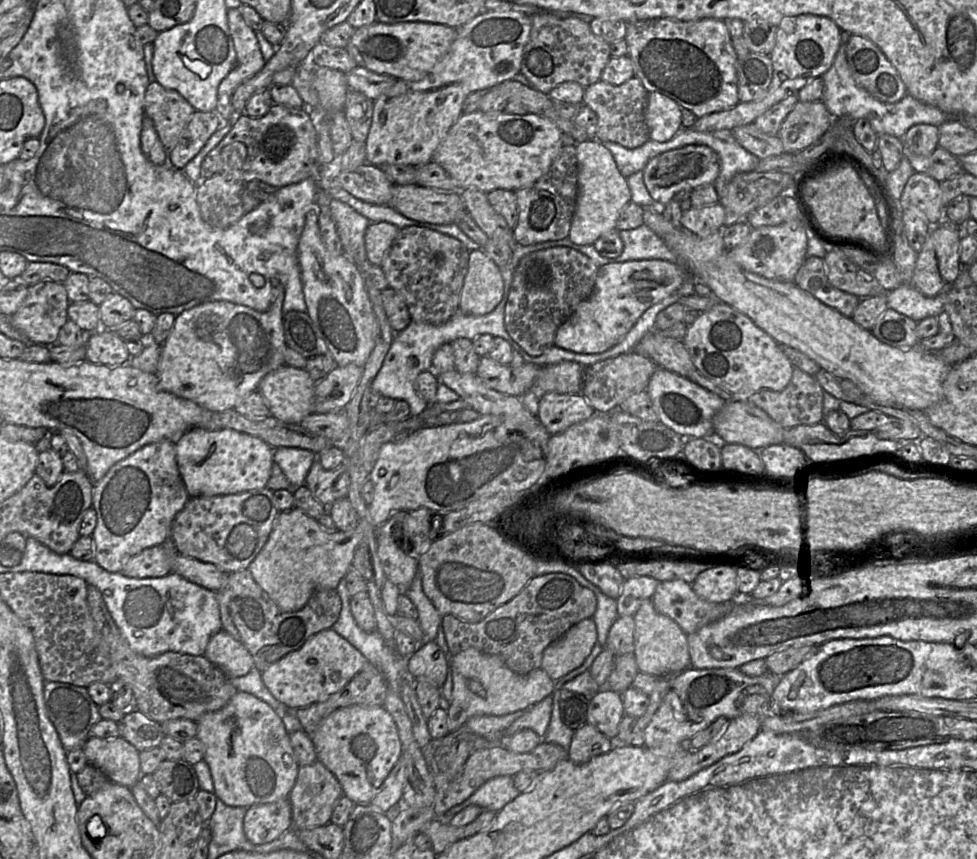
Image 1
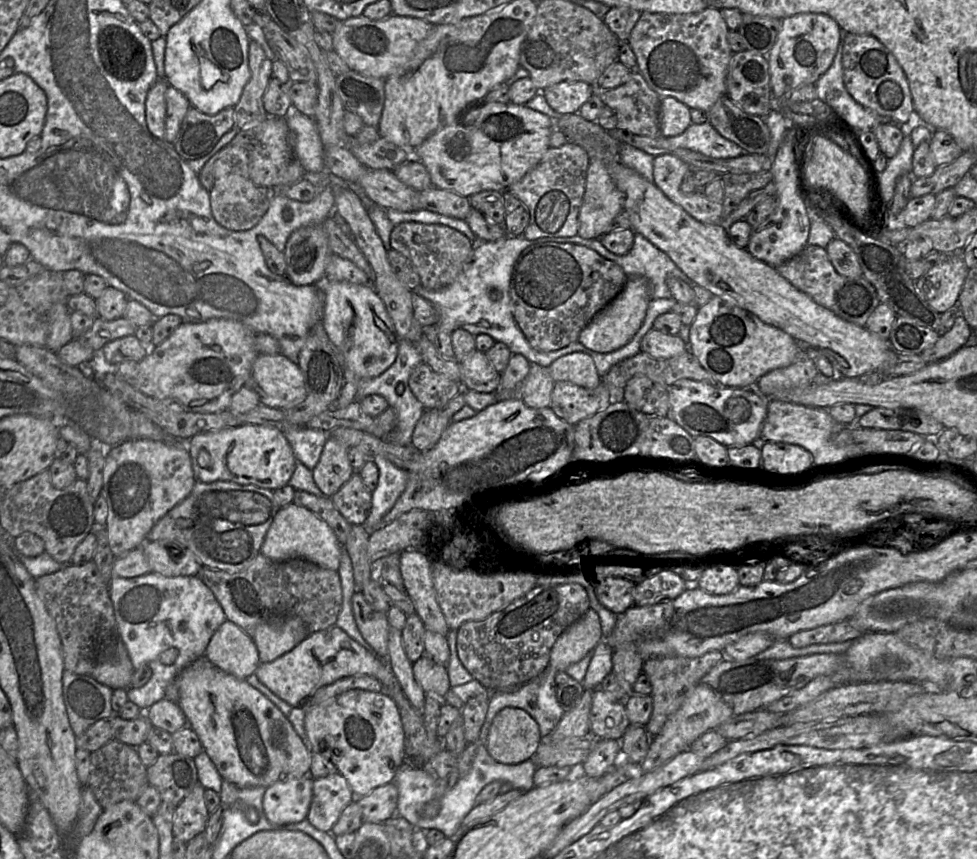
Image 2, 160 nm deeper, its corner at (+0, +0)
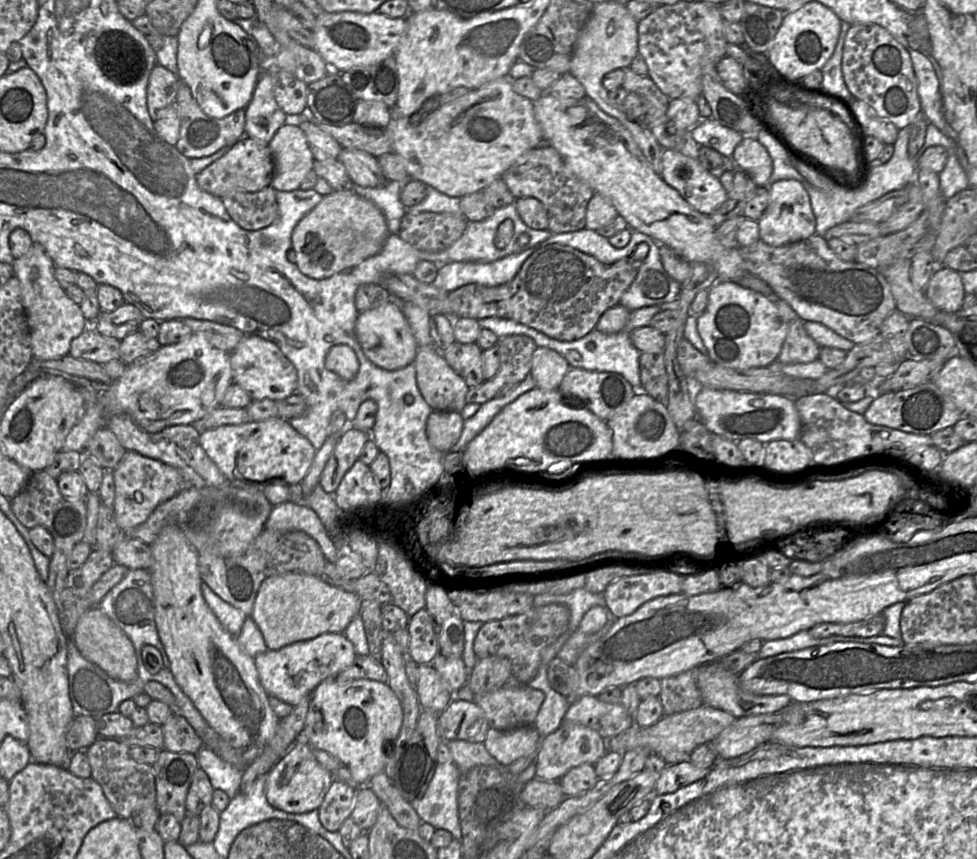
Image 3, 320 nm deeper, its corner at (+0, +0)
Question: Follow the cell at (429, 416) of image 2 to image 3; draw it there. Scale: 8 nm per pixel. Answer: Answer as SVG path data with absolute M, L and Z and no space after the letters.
M432 411L426 422L429 444L440 452L450 452L462 433L463 419L458 412Z

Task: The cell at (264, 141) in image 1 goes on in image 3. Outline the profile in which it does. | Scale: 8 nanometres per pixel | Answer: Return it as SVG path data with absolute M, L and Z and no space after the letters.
M242 136L224 155L196 175L198 186L220 199L235 192L257 192L271 186L274 162L269 145Z

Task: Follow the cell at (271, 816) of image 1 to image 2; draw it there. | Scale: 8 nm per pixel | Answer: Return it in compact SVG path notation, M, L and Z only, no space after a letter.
M311 776L281 778L267 787L262 799L267 819L273 824L305 820L312 799L313 780Z

